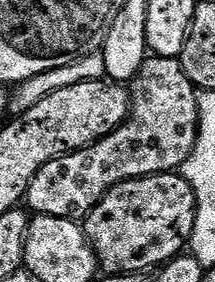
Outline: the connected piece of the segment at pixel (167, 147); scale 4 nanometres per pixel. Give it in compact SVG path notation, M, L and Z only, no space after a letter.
M147 56L131 81L129 117L111 135L44 165L25 192L28 208L43 217L84 219L119 183L180 170L197 142L197 95L178 58Z

